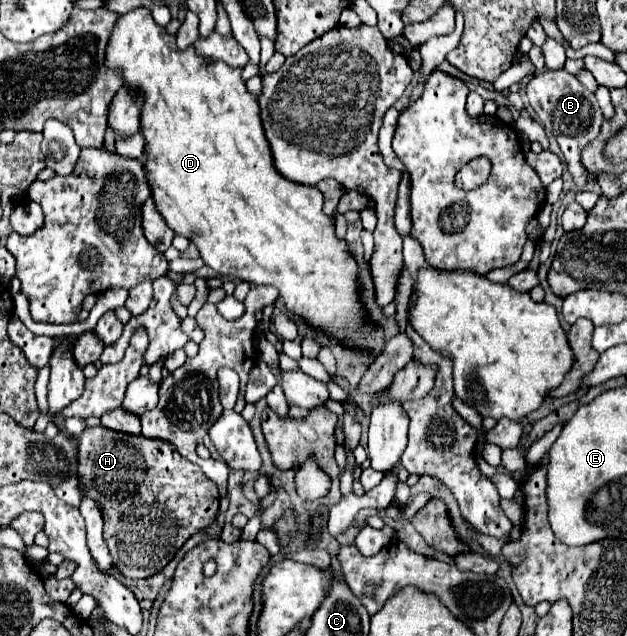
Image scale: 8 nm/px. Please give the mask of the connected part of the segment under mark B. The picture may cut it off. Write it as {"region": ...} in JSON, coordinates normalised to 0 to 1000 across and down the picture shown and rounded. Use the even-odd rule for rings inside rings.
{"region":[[[868,110],[845,123],[839,132],[839,148],[845,157],[845,167],[852,170],[861,195],[877,204],[900,242],[900,255],[906,261],[906,270],[915,280],[915,289],[922,299],[928,299],[938,289],[938,267],[928,258],[928,233],[944,223],[957,198],[963,192],[960,173],[954,167],[954,157],[944,145],[938,145],[915,116],[906,116],[903,110]]]}

